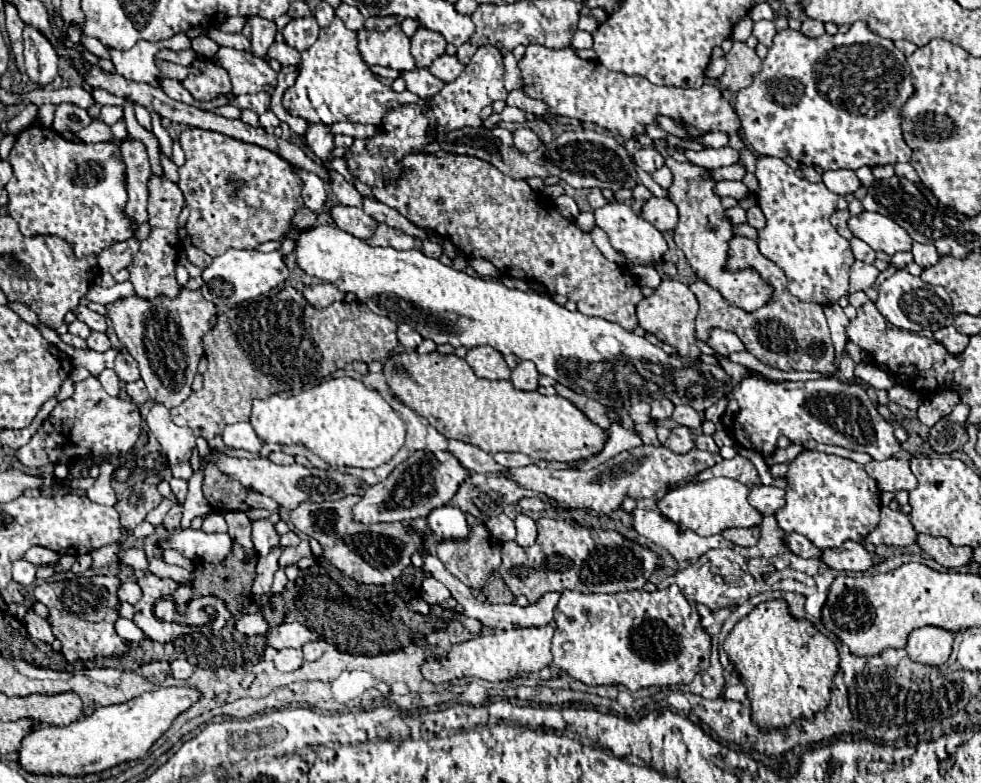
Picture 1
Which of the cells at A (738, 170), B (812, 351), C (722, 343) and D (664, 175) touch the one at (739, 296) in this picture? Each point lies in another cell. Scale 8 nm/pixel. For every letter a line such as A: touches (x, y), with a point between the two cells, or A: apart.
A: touches (713, 177)
B: touches (736, 270)
C: apart
D: touches (671, 174)

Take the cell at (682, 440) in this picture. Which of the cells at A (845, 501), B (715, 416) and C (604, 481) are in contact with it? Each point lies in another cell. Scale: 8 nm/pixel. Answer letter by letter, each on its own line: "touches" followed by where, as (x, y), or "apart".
A: apart
B: apart
C: touches (678, 453)

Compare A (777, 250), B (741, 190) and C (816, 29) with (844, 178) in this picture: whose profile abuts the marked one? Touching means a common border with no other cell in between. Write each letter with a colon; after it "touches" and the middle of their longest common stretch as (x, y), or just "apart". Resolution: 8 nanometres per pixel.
A: touches (832, 191)
B: apart
C: apart

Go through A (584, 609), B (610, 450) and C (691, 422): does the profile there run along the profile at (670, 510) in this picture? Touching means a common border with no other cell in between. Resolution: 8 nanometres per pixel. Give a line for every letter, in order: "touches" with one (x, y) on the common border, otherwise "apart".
A: apart
B: apart
C: apart

